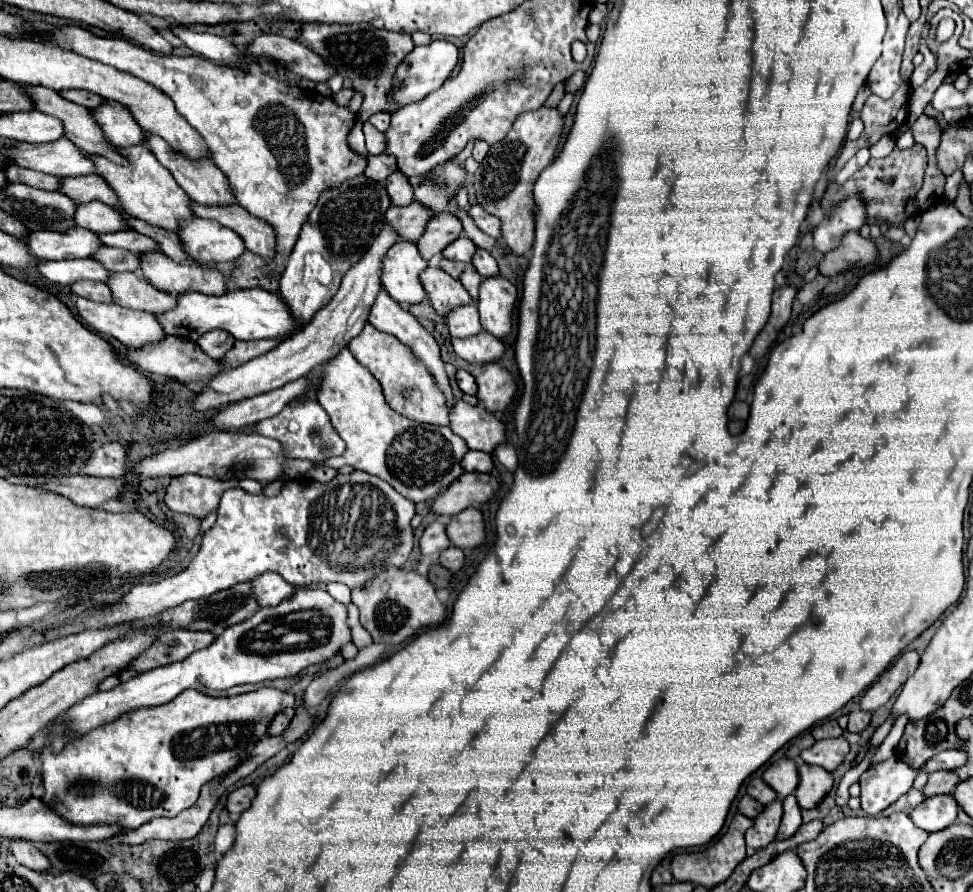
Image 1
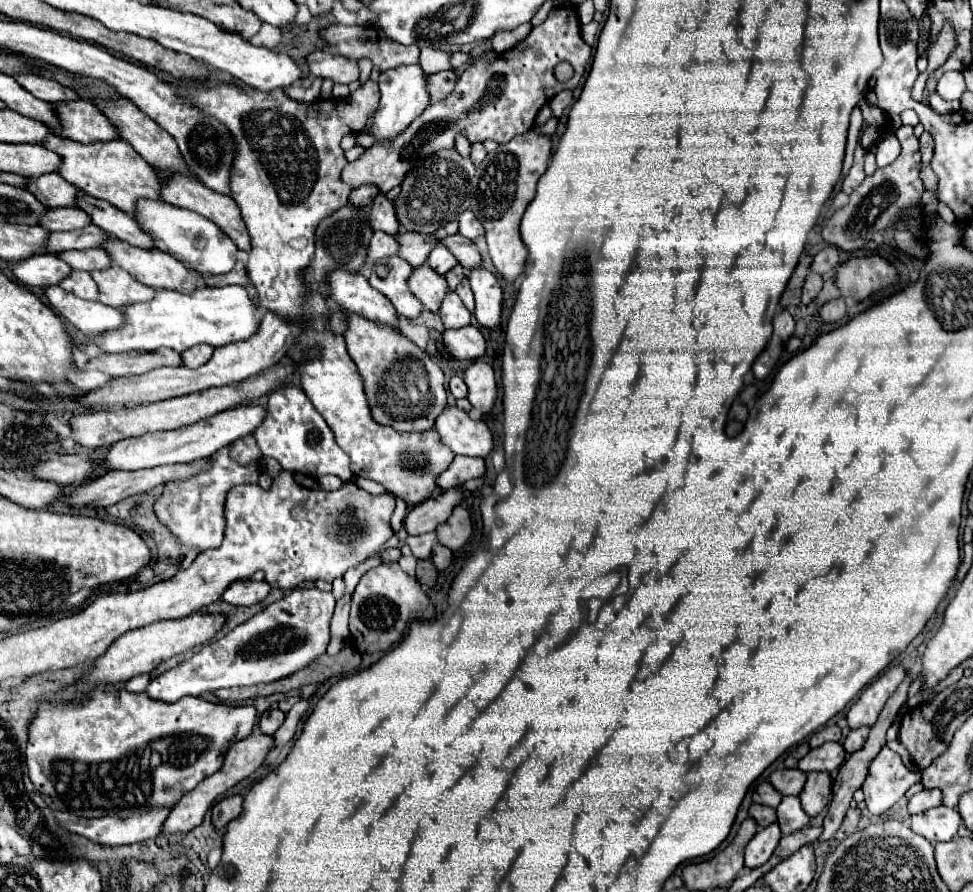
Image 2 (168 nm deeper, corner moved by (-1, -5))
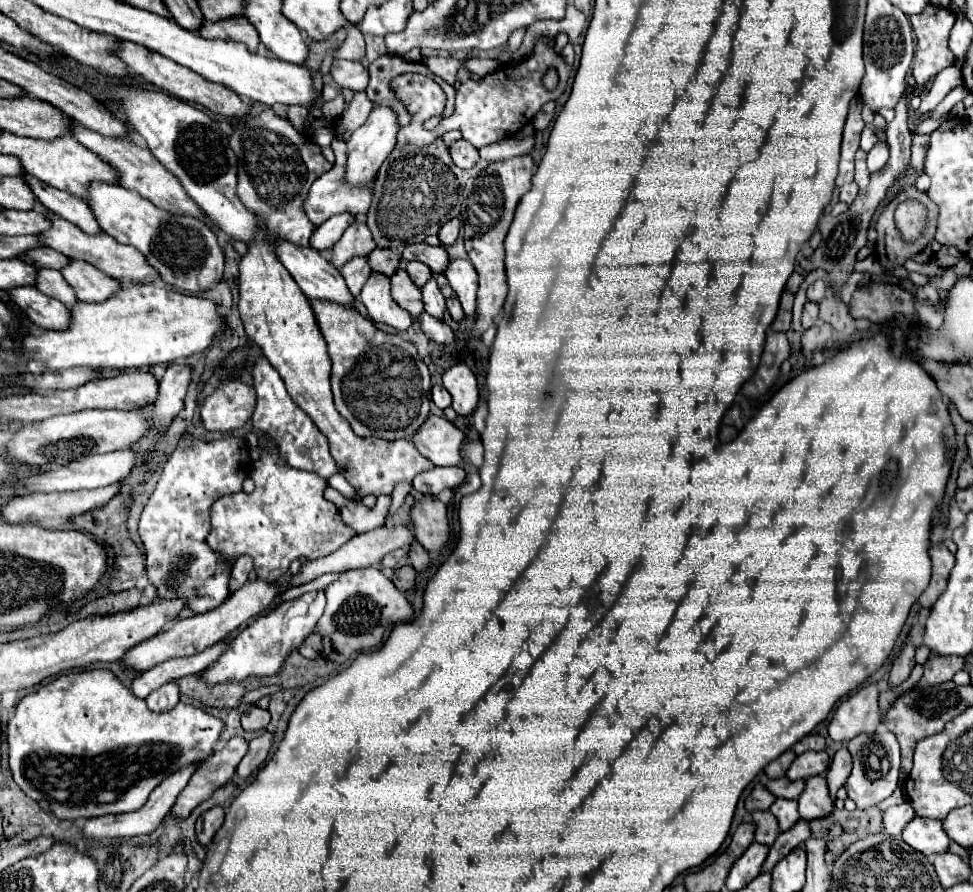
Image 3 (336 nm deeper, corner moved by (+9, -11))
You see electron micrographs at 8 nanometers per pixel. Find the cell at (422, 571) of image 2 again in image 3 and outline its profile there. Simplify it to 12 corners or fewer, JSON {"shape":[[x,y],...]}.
{"shape":[[412,565],[394,569],[392,583],[400,591],[414,585]]}

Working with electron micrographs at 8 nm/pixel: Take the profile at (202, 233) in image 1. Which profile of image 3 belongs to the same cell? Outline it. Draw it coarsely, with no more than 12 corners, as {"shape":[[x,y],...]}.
{"shape":[[90,183],[100,229],[164,283],[206,291],[224,253],[204,221]]}

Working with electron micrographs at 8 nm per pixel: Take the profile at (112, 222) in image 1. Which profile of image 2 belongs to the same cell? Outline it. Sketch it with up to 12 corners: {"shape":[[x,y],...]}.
{"shape":[[60,207],[46,213],[42,227],[74,231],[92,225],[78,207]]}

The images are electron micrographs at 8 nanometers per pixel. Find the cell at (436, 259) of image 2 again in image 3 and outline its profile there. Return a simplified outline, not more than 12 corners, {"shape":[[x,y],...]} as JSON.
{"shape":[[406,263],[406,273],[422,287],[432,271],[424,263]]}

